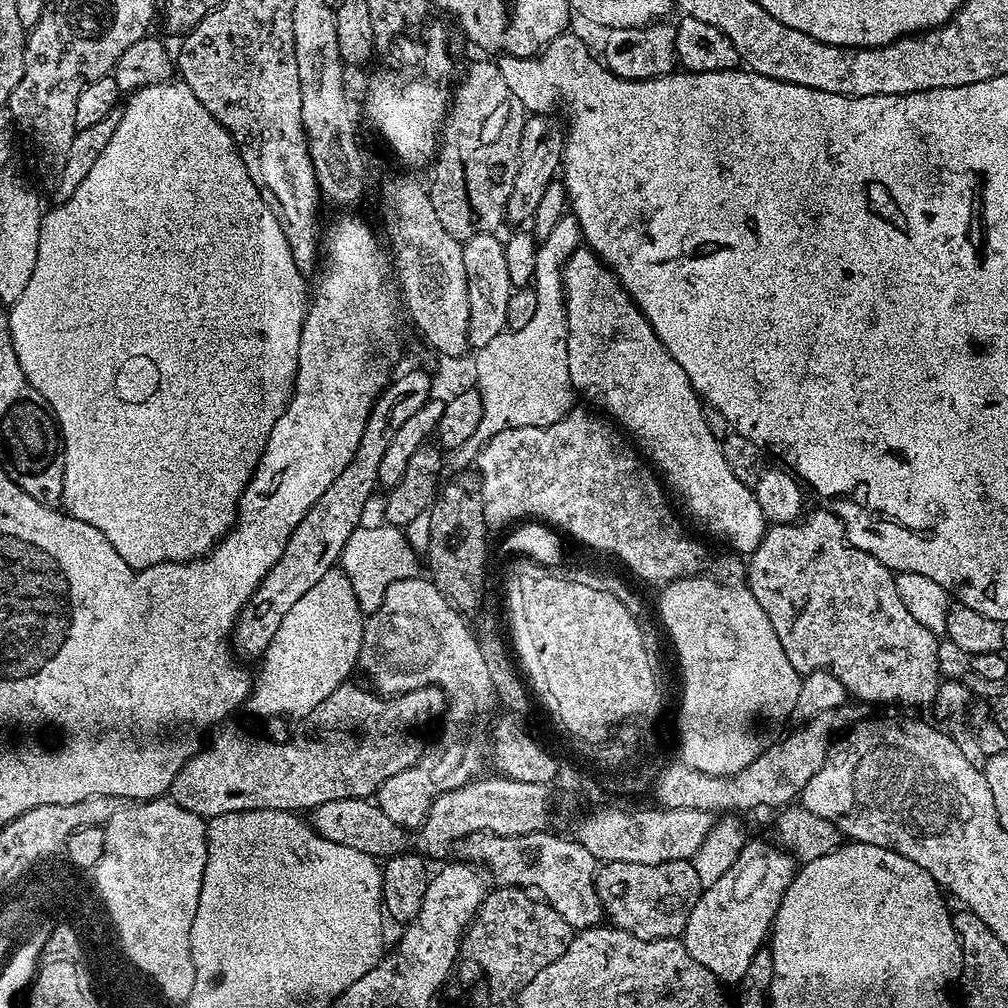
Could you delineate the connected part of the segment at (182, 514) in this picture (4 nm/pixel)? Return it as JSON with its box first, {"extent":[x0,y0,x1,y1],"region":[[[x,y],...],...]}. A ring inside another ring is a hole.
{"extent":[14,82,310,568],"region":[[[169,82],[158,85],[148,85],[146,88],[138,88],[136,92],[127,97],[120,113],[118,130],[114,130],[114,138],[110,138],[110,143],[106,145],[106,150],[102,150],[102,155],[98,162],[90,170],[88,180],[82,182],[74,194],[57,203],[56,212],[45,211],[44,224],[40,228],[40,241],[38,242],[38,262],[34,262],[34,279],[30,289],[28,300],[28,316],[32,319],[32,328],[24,328],[14,339],[14,348],[18,354],[18,360],[22,370],[29,380],[32,376],[140,376],[140,335],[143,332],[148,335],[148,384],[50,384],[50,388],[43,392],[42,398],[52,407],[52,413],[56,416],[56,423],[60,430],[60,436],[64,439],[64,482],[62,484],[63,507],[68,515],[85,520],[88,524],[93,524],[122,554],[122,558],[132,568],[149,568],[155,564],[161,564],[169,560],[170,562],[184,563],[185,560],[198,560],[202,556],[208,555],[215,548],[216,543],[230,531],[236,522],[236,507],[240,505],[240,495],[244,493],[244,487],[250,482],[258,462],[262,458],[264,448],[270,438],[270,430],[274,430],[274,422],[284,413],[284,407],[294,395],[296,386],[296,371],[298,370],[298,342],[302,338],[302,322],[304,314],[308,310],[310,299],[310,288],[304,285],[305,273],[294,262],[294,254],[290,250],[290,242],[286,240],[286,234],[280,229],[278,218],[274,214],[272,207],[264,201],[263,191],[250,178],[250,170],[246,170],[246,162],[242,160],[242,154],[236,149],[232,135],[225,132],[223,125],[216,123],[214,114],[206,110],[194,96],[194,90],[186,86],[183,82]]]}

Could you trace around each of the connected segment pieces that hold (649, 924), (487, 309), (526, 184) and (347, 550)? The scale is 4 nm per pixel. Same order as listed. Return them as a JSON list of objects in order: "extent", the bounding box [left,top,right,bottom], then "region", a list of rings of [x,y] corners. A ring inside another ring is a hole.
[{"extent":[595,860,702,940],"region":[[[691,860],[643,864],[642,862],[607,862],[595,880],[603,915],[615,927],[633,932],[643,940],[674,940],[683,937],[686,922],[698,902],[702,885]]]},{"extent":[463,231,513,349],"region":[[[495,231],[474,234],[474,238],[463,241],[464,261],[466,262],[466,278],[468,279],[468,297],[470,298],[470,326],[468,342],[473,349],[486,346],[498,334],[508,327],[506,306],[513,292],[510,274],[506,270],[505,241],[496,237]]]},{"extent":[504,114,564,226],"region":[[[532,114],[527,117],[522,126],[522,142],[518,146],[518,175],[514,177],[514,187],[510,190],[510,198],[504,211],[507,223],[512,226],[524,226],[529,223],[538,210],[542,193],[551,180],[557,179],[562,168],[564,155],[564,136],[562,128],[552,121],[548,114]]]},{"extent":[340,524,419,614],"region":[[[362,524],[352,532],[343,548],[340,566],[348,579],[360,609],[371,614],[384,600],[386,590],[396,581],[405,580],[419,573],[418,560],[409,540],[401,533],[399,527],[389,524],[367,526]]]}]

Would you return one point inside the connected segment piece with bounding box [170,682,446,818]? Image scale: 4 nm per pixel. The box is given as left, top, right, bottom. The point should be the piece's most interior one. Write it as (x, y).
(349, 744)

